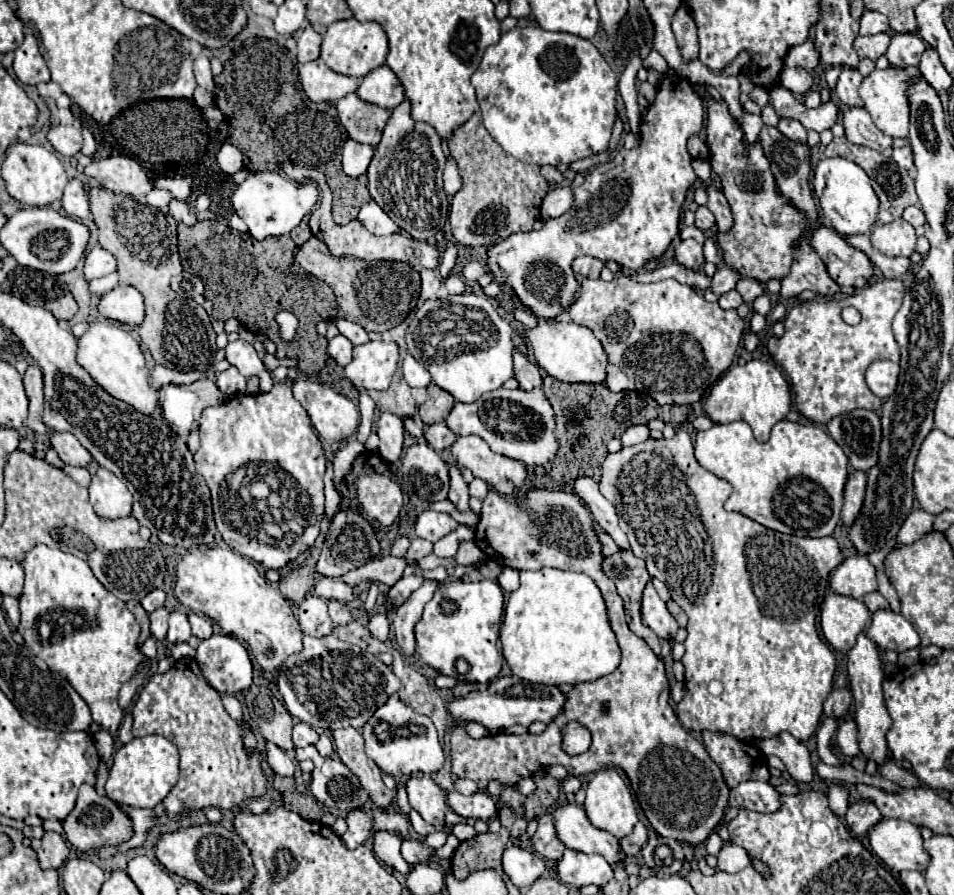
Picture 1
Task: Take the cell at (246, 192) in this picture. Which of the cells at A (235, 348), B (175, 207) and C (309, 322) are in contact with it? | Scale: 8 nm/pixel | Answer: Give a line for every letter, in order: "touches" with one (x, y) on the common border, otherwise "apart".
A: apart
B: apart
C: touches (266, 237)

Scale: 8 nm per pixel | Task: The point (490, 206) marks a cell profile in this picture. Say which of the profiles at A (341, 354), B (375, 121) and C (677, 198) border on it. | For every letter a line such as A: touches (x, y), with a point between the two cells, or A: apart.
A: apart
B: apart
C: touches (508, 236)

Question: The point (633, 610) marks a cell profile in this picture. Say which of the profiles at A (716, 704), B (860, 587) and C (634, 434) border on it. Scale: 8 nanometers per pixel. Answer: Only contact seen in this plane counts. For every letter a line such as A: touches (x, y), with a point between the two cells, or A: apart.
A: touches (642, 560)
B: apart
C: apart

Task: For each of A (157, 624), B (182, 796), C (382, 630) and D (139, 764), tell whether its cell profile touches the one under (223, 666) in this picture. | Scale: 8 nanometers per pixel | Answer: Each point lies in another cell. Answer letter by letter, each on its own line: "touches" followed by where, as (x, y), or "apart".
A: apart
B: touches (205, 678)
C: apart
D: apart

